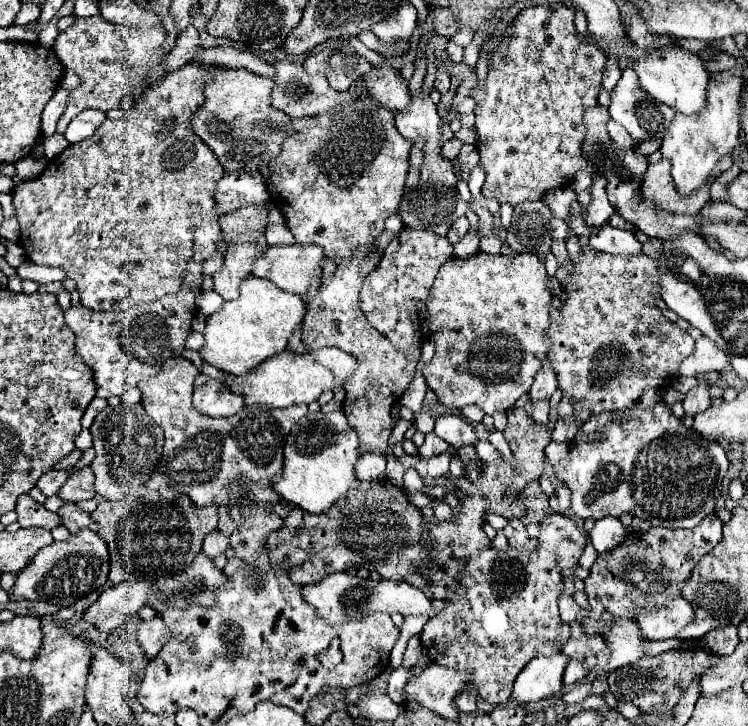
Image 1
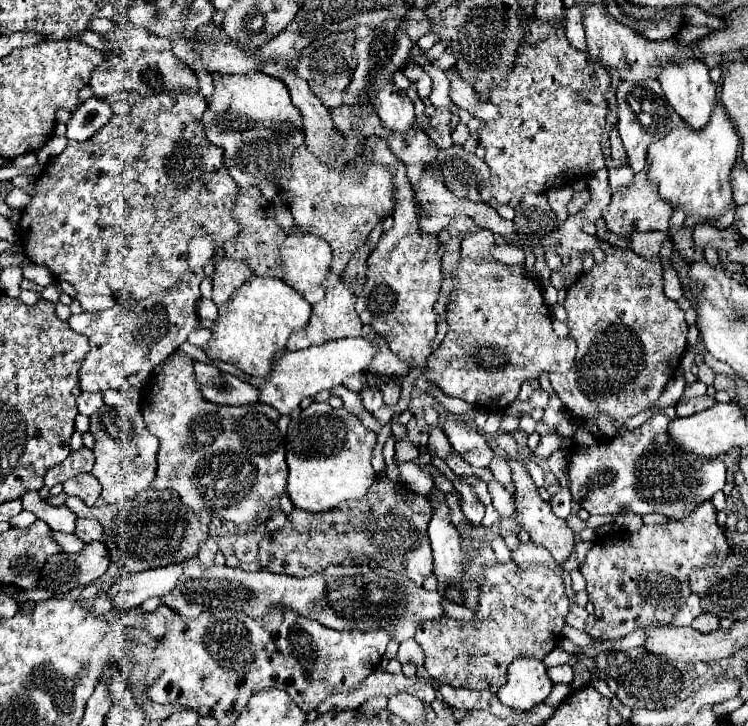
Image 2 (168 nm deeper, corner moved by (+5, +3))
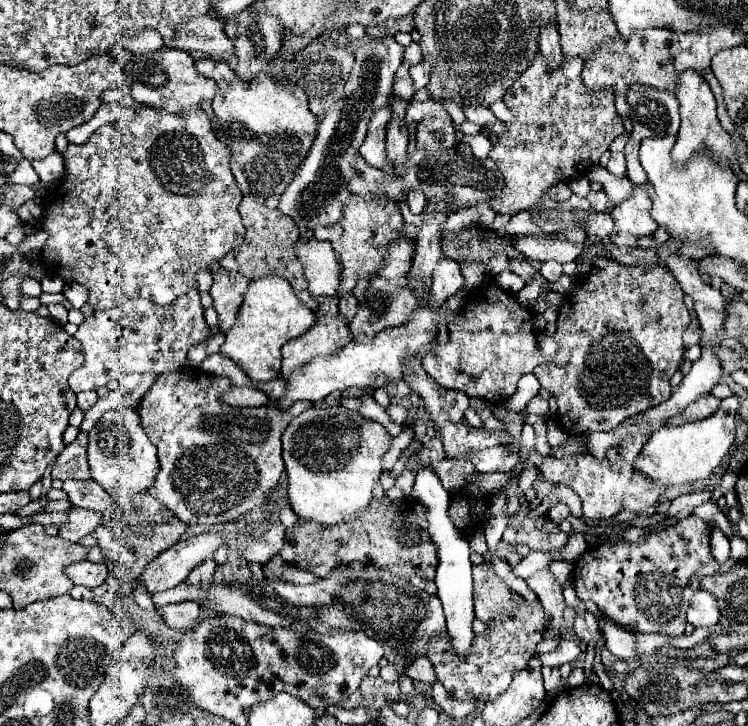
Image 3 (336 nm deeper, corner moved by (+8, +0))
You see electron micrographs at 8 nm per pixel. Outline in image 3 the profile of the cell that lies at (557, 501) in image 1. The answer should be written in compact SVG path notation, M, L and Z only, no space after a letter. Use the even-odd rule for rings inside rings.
M556 503L556 505L548 511L548 515L550 515L550 519L552 519L554 523L560 523L560 521L564 521L564 519L570 515L570 509L568 509L566 503Z

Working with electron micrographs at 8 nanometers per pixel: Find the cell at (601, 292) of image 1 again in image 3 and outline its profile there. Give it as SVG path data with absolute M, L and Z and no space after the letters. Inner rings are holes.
M608 261L608 267L588 275L582 283L564 295L558 309L554 341L558 349L568 349L570 359L564 365L542 363L534 369L540 385L556 399L562 427L572 435L592 431L610 431L626 417L656 407L670 397L670 379L684 361L682 333L690 325L690 313L682 301L684 293L678 281L660 265L620 265Z

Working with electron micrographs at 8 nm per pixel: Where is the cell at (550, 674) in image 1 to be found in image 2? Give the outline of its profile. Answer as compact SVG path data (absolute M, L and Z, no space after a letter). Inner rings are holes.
M517 658L507 670L507 682L497 692L505 706L531 710L551 694L553 682L547 676L547 668L539 658Z

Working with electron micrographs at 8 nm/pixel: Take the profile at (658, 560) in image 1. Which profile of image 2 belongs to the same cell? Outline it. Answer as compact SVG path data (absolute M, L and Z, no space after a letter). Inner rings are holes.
M711 500L703 502L685 520L603 536L587 552L587 560L579 568L587 582L589 602L595 606L595 624L589 634L595 640L619 640L639 626L671 624L671 618L691 594L689 572L719 562L727 552L729 544L715 522Z

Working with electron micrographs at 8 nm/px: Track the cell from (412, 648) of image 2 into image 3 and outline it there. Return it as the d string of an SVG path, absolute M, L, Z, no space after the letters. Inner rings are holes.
M418 657L410 667L408 667L408 677L418 683L428 683L432 685L436 681L436 671L428 657Z

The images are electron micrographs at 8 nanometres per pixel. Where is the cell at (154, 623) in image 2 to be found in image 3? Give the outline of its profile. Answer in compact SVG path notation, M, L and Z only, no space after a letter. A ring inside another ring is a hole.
M182 601L174 605L164 605L160 609L164 621L172 629L188 629L200 621L202 607L196 601Z

